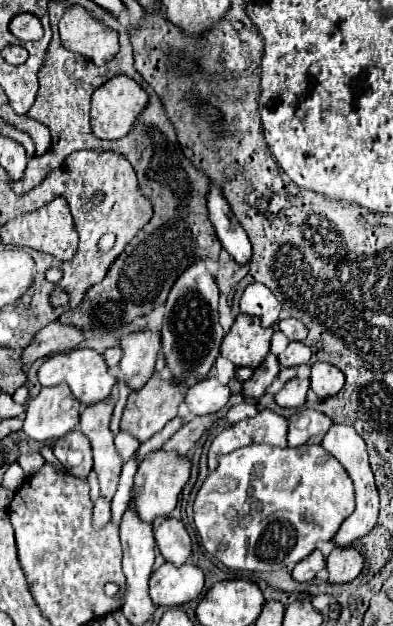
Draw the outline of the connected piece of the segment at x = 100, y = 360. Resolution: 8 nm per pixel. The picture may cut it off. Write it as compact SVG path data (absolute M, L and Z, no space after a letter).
M76 348L76 350L68 352L68 354L48 356L46 362L40 366L38 378L40 378L40 384L42 386L56 386L56 384L66 382L70 386L72 394L82 404L94 404L94 402L100 402L100 400L108 398L112 386L116 384L114 376L108 372L108 366L104 362L104 356L98 354L96 350L90 350L90 348Z

